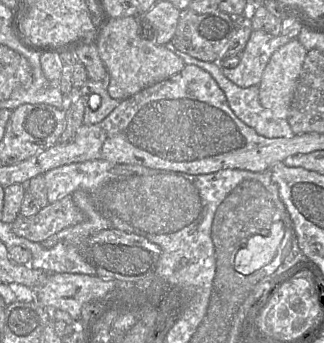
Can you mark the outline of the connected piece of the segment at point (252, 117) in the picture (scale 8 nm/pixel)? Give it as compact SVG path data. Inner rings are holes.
M170 41L164 45L179 56L186 65L195 65L208 72L224 92L230 108L246 125L266 138L293 138L295 136L288 120L277 119L263 108L259 99L259 87L241 88L230 81L216 62L198 60L180 50Z

